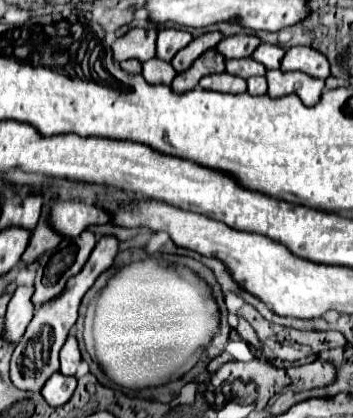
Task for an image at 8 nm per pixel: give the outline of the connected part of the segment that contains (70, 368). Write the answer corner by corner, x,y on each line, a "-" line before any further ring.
73,333
69,335
67,343
63,345
63,351
61,351
59,359
61,359
61,373
63,373
63,375
71,375
71,377
75,377
77,367
79,367
79,361
81,361
81,355
79,355
77,339
75,339

